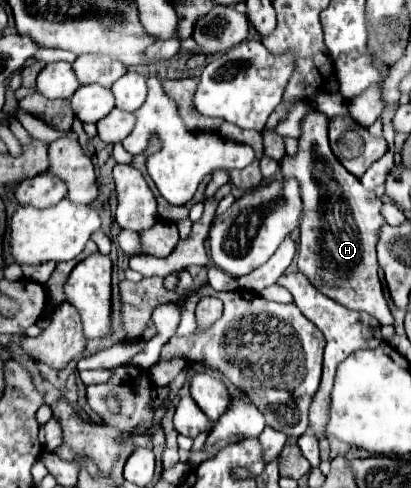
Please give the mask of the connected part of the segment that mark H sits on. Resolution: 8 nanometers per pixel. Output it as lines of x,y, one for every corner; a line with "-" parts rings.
310,110
308,118
304,118
300,126
298,152
296,156
284,156
280,164
280,172
284,178
296,178
300,186
302,198
302,214
300,214
300,244
298,244
298,270
328,298
340,302
350,310
364,310
372,314
380,324
394,324
390,308
382,294
382,282
378,276
378,258
376,244
380,226
386,222
382,216
382,200
366,190
356,176
352,176
332,154
328,144
328,118
324,112

